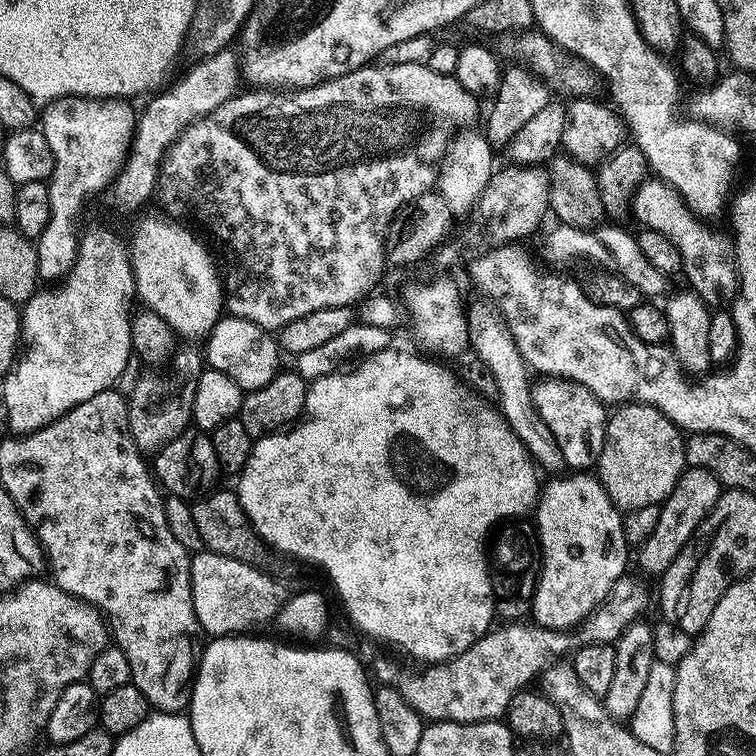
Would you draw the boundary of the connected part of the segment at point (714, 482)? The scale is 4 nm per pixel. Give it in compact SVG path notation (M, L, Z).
M685 467L684 472L678 478L674 490L668 495L667 500L660 505L660 517L658 526L654 526L654 534L646 538L644 544L639 545L634 560L640 563L640 568L648 576L659 578L670 567L682 549L692 541L692 535L700 529L700 523L711 513L712 507L718 502L722 491L722 485L710 470Z

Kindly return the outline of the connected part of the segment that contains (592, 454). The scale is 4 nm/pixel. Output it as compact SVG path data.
M559 378L541 379L541 384L537 383L532 390L532 402L542 422L546 424L550 430L550 434L558 442L558 446L562 450L562 458L565 465L572 470L588 470L599 461L602 450L604 449L604 425L606 423L605 405L598 399L593 392L586 390L586 386L582 386L573 380L562 380Z

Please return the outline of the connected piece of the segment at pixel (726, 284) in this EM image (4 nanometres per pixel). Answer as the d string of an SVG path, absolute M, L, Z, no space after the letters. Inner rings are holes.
M659 178L644 179L636 188L636 192L630 197L630 212L636 215L637 225L640 228L658 230L662 234L666 234L666 238L670 238L670 242L674 244L674 250L678 250L680 255L682 276L688 279L687 287L691 291L697 292L704 299L705 304L709 306L724 306L727 305L724 304L727 300L728 303L735 301L738 295L738 273L733 249L729 246L729 243L727 246L718 235L706 228L703 225L705 223L695 213L689 211L687 204L670 185Z

